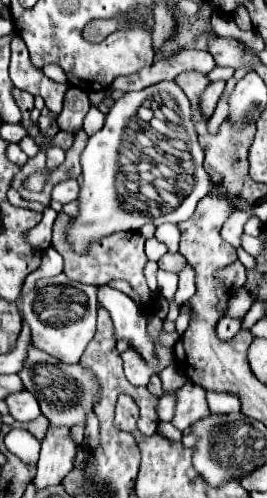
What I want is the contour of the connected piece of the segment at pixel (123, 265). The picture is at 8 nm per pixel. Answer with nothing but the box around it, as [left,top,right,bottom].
[53,216,157,308]

